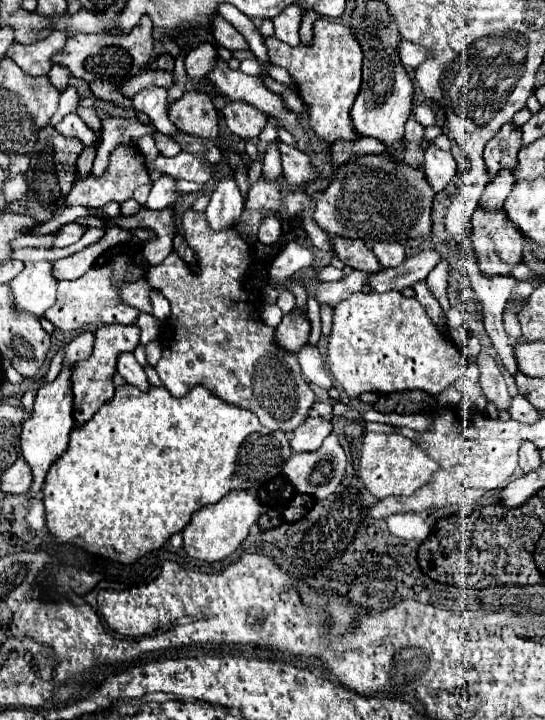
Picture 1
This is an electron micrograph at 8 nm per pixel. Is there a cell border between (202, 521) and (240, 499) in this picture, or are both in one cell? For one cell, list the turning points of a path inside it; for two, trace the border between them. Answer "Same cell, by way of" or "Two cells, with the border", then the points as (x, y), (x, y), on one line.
Same cell, by way of (212, 518)

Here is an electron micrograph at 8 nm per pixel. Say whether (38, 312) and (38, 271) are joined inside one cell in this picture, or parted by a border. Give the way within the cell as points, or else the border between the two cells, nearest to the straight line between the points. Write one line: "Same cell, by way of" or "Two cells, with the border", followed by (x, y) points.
Same cell, by way of (36, 292)

